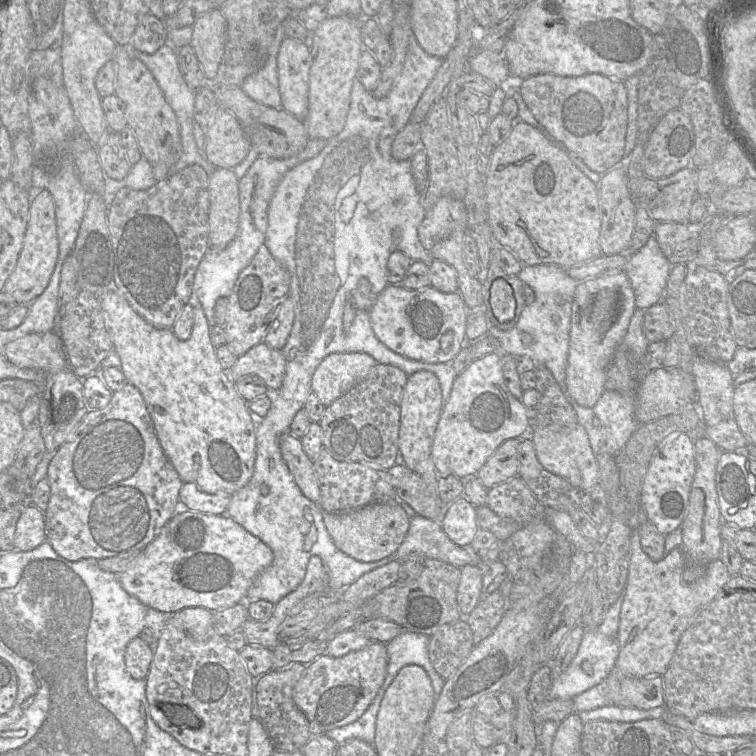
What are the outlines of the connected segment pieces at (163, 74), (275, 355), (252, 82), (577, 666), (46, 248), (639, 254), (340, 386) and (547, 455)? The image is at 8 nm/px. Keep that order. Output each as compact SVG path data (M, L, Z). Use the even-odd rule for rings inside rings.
M164 44L154 54L143 53L136 49L132 49L132 52L134 56L137 57L152 73L167 103L175 113L179 124L183 151L180 159L173 166L169 167L168 175L175 174L178 171L194 164L206 167L209 162L205 158L203 152L198 149L193 135L195 90L189 88L180 73L177 60L177 49L171 44Z
M261 342L238 357L232 368L225 372L233 383L244 376L257 375L269 391L277 391L282 386L285 371L286 361L281 350L273 349Z
M280 24L270 46L265 65L257 72L247 76L240 86L252 100L274 109L282 109L277 56L285 37L284 25Z
M624 593L604 613L604 619L596 628L586 628L577 653L569 666L552 680L548 699L573 699L586 690L600 684L615 666L619 655L618 627Z
M32 189L28 224L16 266L5 282L3 291L17 304L30 305L46 289L54 271L59 251L55 203L47 190Z
M651 236L647 243L640 250L631 254L628 259L624 272L632 284L636 307L646 310L650 306L662 302L672 265L661 251L657 239Z
M331 353L314 371L311 392L326 408L363 380L376 364L366 353Z
M576 423L576 425L570 426L550 424L534 428L532 432L532 441L534 444L537 459L540 464L547 471L564 478L577 490L587 491L599 483L598 465L592 452L587 432L581 424Z

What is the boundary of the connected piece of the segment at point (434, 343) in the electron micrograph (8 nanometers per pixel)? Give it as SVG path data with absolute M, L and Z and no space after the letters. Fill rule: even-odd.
M387 284L383 291L375 297L369 310L369 319L376 338L390 350L406 358L425 363L451 363L467 342L465 336L467 310L458 291L443 293L431 286L409 290L400 284ZM447 331L452 332L453 340L450 349L443 351L439 341L440 337Z

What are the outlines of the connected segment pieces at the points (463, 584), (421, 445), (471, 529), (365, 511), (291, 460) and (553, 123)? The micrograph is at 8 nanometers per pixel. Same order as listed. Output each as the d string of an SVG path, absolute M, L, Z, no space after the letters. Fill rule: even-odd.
M465 565L461 568L461 577L456 594L459 611L467 617L481 600L482 571L478 565Z
M420 370L407 377L400 404L399 451L404 465L435 491L438 491L440 473L435 468L431 450L442 409L442 393L435 374Z
M464 495L450 503L441 518L441 527L452 542L468 547L479 531L476 506Z
M399 500L371 503L352 511L338 513L323 511L323 518L336 547L361 562L376 562L394 554L404 541L410 527L410 518Z
M286 432L279 438L279 447L282 458L299 489L308 499L319 505L321 492L314 463L306 455L300 439Z
M592 73L579 77L560 77L540 74L522 81L520 94L534 118L569 151L575 153L593 172L605 174L620 166L623 159L628 125L627 93L624 83L601 74Z

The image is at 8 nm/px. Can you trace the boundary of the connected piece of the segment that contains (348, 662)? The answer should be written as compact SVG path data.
M371 641L366 647L347 653L341 657L332 657L326 653L310 664L293 689L293 700L305 714L312 736L326 734L329 730L342 727L357 720L368 708L382 686L387 670L388 656L386 644Z

